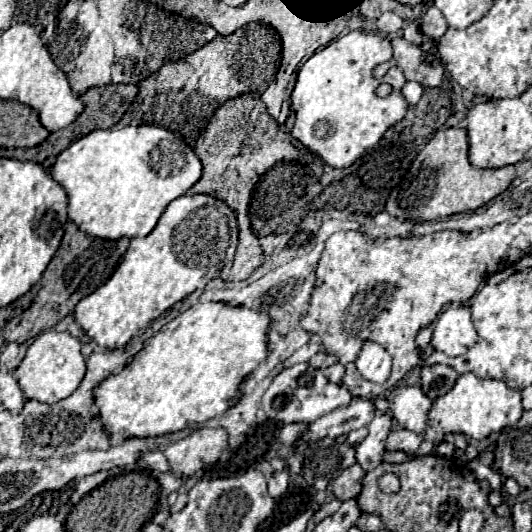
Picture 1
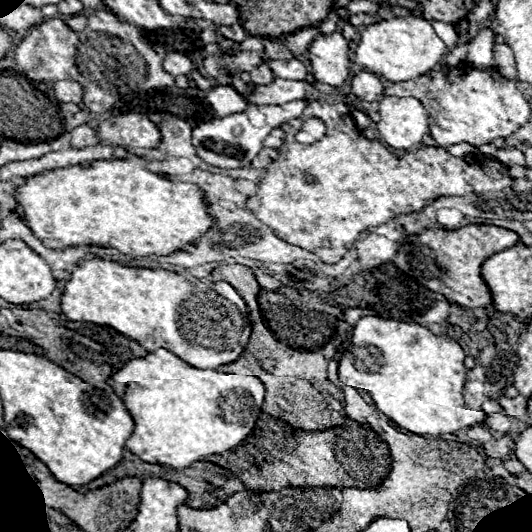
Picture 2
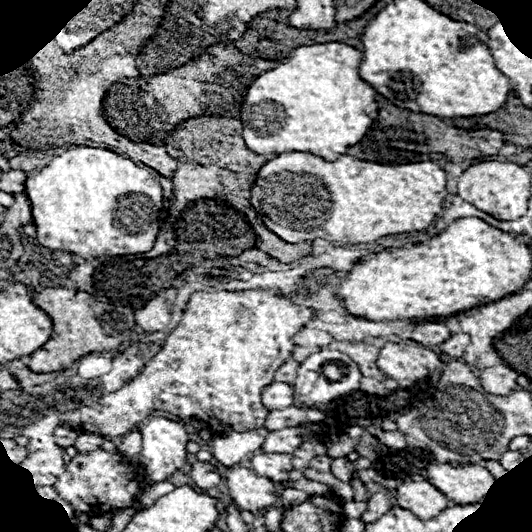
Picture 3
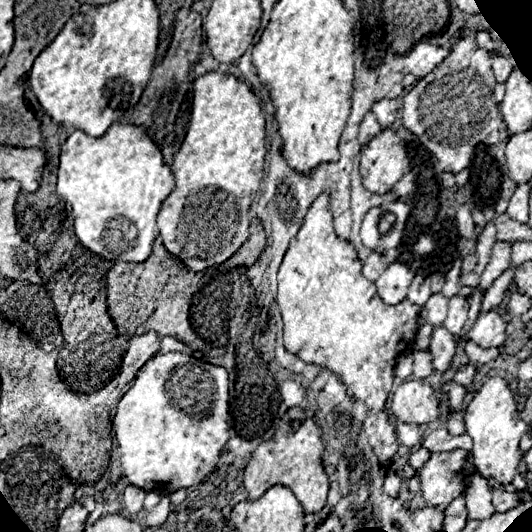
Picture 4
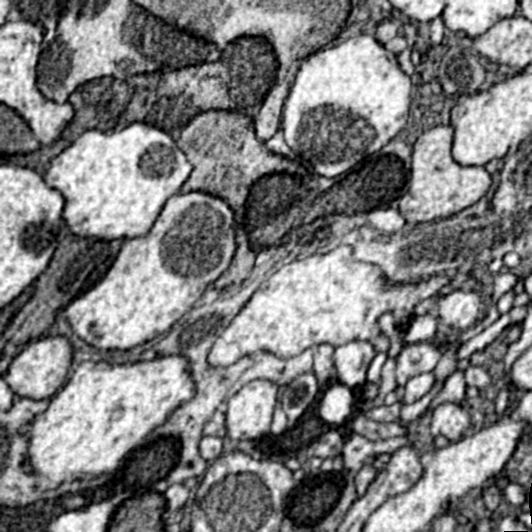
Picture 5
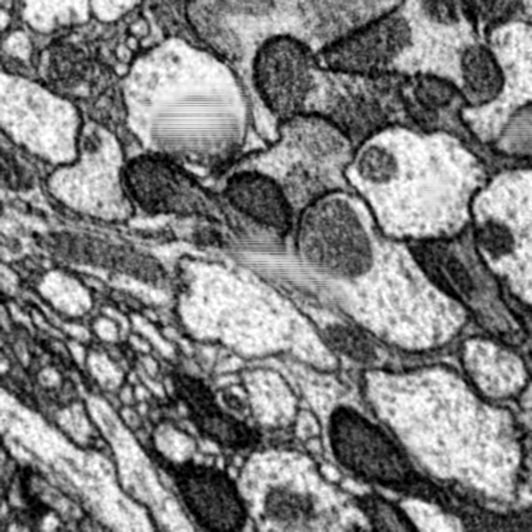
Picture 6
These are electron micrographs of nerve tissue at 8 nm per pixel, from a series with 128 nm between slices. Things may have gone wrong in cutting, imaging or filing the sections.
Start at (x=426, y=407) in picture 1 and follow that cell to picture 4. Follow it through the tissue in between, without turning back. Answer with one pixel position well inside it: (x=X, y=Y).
(x=489, y=330)

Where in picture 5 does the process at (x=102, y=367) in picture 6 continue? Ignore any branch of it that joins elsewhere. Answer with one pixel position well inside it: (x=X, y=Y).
(x=417, y=386)

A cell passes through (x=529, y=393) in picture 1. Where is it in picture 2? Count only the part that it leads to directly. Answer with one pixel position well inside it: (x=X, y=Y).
(x=449, y=33)

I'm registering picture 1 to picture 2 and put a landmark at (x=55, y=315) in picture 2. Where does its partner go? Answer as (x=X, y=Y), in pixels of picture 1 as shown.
(x=64, y=314)

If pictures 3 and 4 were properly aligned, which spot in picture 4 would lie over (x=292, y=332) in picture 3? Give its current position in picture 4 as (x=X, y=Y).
(x=336, y=253)

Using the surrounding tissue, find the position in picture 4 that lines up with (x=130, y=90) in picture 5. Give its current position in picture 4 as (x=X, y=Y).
(x=45, y=247)

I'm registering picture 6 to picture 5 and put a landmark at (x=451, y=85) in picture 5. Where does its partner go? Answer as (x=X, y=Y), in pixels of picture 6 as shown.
(x=80, y=85)

